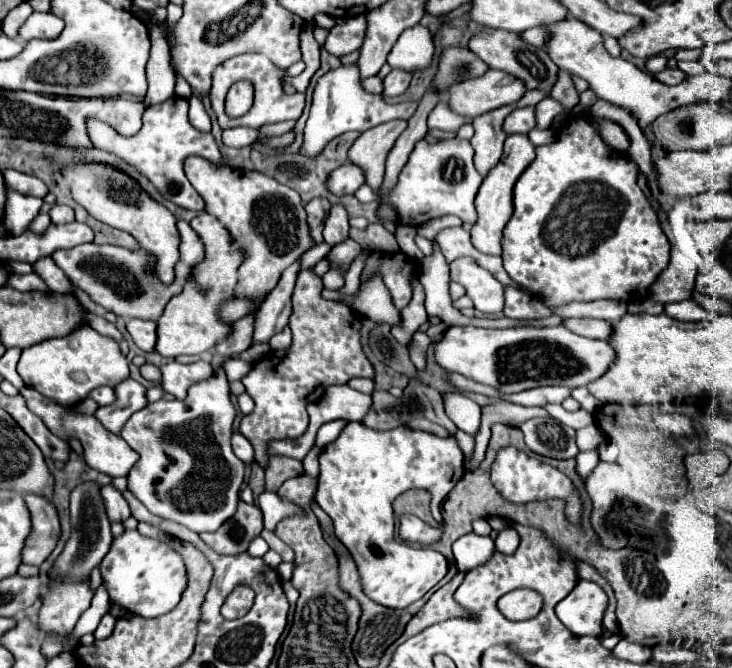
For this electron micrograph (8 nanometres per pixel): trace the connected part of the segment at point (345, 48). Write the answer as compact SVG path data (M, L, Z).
M364 15L350 17L350 19L346 19L342 25L332 27L332 31L330 31L328 37L326 37L324 49L326 49L330 55L344 57L344 55L348 55L348 53L352 53L352 51L356 51L356 49L362 47L364 29L366 29L366 19L364 19Z

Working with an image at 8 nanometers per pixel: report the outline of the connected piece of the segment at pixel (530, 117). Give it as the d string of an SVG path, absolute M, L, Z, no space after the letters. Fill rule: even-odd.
M524 107L524 109L514 109L506 121L504 121L504 131L506 135L512 135L512 133L528 133L532 131L536 125L536 119L534 119L534 107Z

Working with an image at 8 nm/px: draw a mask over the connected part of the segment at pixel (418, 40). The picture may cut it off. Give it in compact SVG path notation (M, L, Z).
M416 25L406 29L392 51L388 53L388 65L392 69L402 69L408 73L416 73L428 69L434 57L434 37L430 29Z

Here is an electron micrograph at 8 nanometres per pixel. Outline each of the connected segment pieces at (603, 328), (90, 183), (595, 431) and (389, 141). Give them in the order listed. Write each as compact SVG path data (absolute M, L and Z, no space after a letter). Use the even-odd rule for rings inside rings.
M566 319L564 325L584 337L592 339L610 339L612 337L612 323L598 321L598 319Z
M76 165L68 167L66 177L70 179L72 197L98 221L128 231L138 239L140 249L156 255L156 275L164 283L174 281L174 265L180 261L180 233L176 217L162 205L152 201L130 177L108 165Z
M588 425L576 433L576 443L580 451L590 451L592 447L598 447L602 439L604 439L604 433L596 425Z
M388 121L364 131L348 149L350 163L356 163L364 171L366 185L378 189L384 181L386 155L392 149L398 135L406 129L404 121Z

